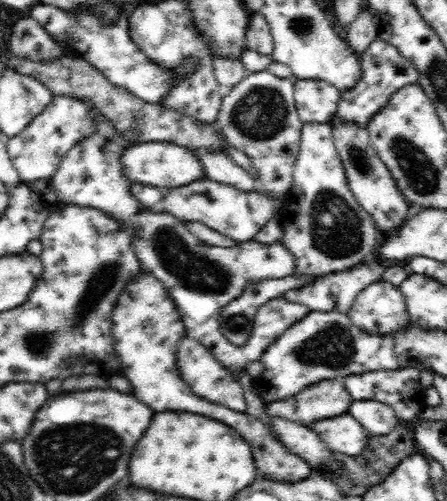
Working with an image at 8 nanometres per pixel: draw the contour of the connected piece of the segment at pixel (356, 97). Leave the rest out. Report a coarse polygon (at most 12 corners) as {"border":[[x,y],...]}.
{"border":[[379,37],[336,115],[365,126],[421,70]]}

